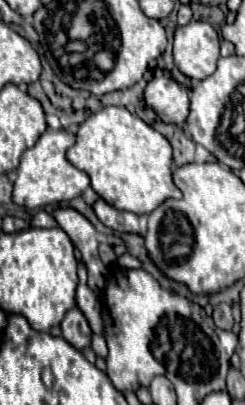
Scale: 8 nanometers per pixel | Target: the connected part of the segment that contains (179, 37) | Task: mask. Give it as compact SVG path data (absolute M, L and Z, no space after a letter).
M191 21L175 31L173 59L179 71L191 79L207 79L219 59L219 35L205 21Z

